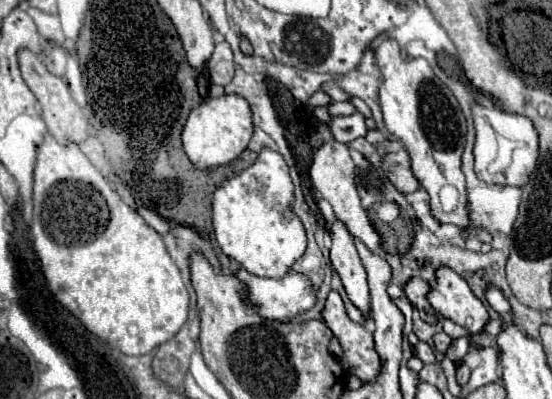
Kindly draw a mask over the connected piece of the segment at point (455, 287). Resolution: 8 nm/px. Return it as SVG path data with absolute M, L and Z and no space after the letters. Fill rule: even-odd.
M449 266L435 270L435 286L429 290L427 300L435 312L459 326L467 326L471 332L483 332L489 320L485 304L473 296L467 282Z

